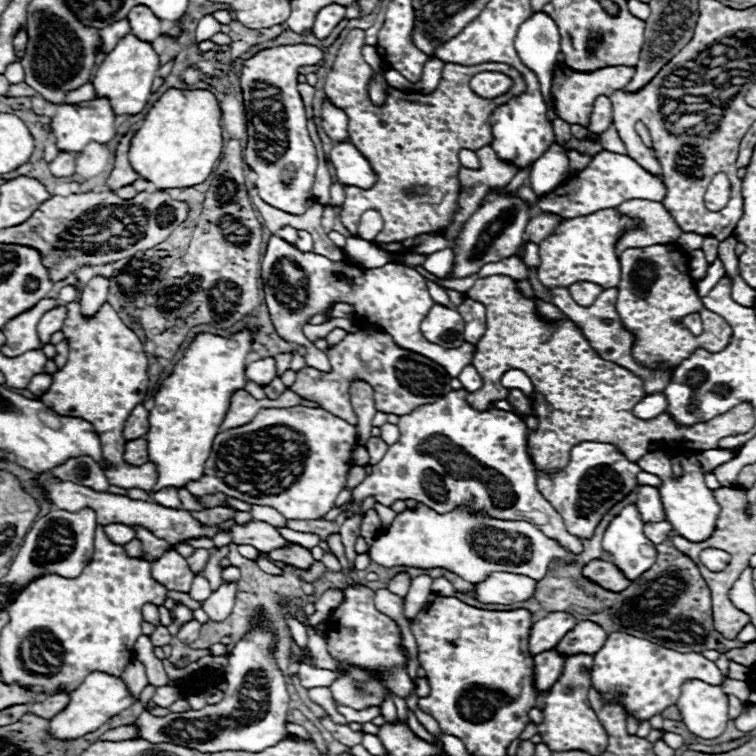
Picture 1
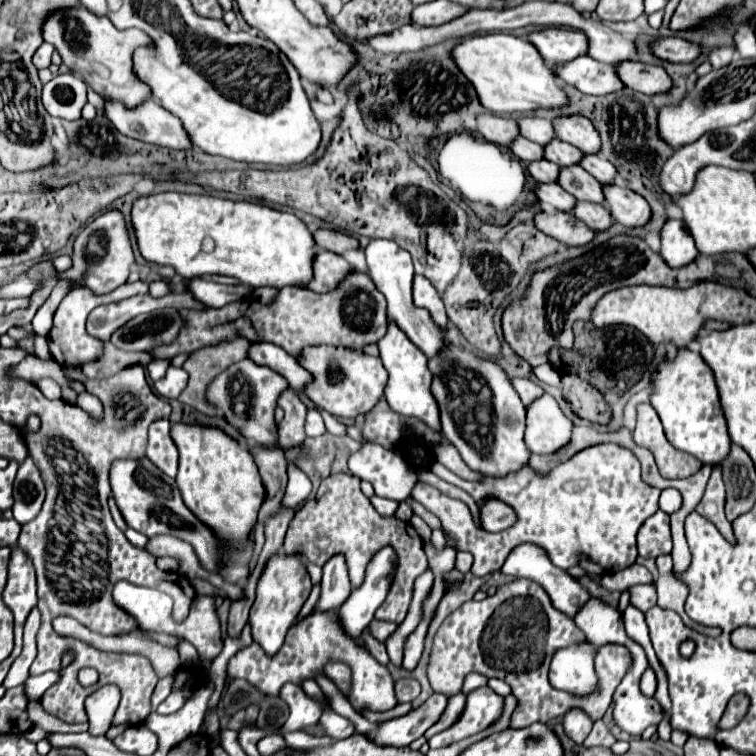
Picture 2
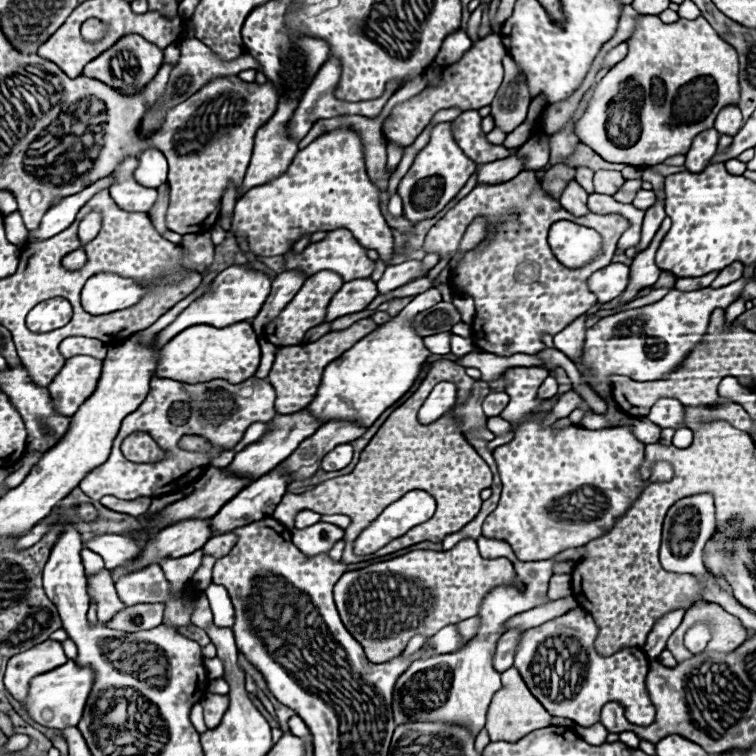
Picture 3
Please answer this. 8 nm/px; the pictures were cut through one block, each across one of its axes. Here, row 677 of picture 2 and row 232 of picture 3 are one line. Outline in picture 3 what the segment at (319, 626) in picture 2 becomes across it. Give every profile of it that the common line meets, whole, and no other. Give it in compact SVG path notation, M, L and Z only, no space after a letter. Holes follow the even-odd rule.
M338 128L338 130L318 136L304 150L300 150L294 156L286 174L282 174L280 178L268 184L248 190L234 206L230 234L246 234L248 248L256 256L282 256L302 236L308 236L320 230L328 232L336 228L348 228L364 248L378 250L380 258L388 264L394 254L394 242L392 242L392 230L386 224L382 210L380 210L380 194L382 194L380 188L370 180L366 172L364 146L362 146L360 136L350 128Z

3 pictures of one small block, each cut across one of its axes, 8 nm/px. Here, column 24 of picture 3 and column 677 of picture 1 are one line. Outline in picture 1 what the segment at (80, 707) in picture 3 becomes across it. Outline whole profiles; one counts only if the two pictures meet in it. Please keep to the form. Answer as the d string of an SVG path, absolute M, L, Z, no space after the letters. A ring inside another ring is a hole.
M686 680L676 708L686 728L700 738L716 738L728 726L728 696L720 686Z

